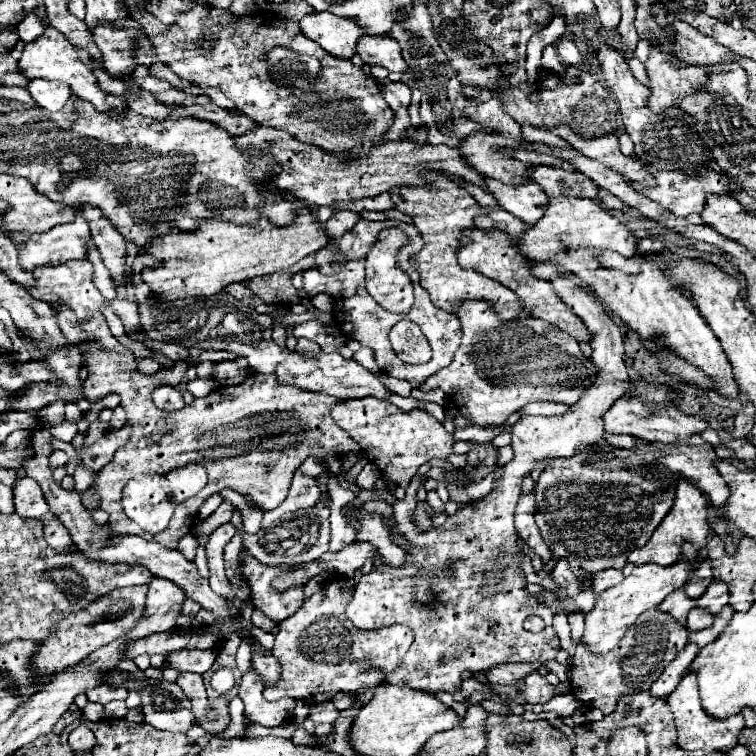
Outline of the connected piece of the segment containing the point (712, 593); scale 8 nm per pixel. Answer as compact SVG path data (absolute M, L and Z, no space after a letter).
M713 580L711 586L707 588L707 592L701 598L697 598L697 608L703 608L705 612L715 616L721 612L721 608L727 604L727 600L729 600L727 584Z

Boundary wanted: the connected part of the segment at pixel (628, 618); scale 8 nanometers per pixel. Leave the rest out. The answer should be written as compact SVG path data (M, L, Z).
M683 544L683 558L673 566L657 566L657 564L643 564L637 566L631 576L627 576L621 584L607 588L601 592L595 600L595 606L591 612L585 614L585 630L581 636L581 644L589 648L591 654L601 656L613 650L613 646L623 638L627 628L637 620L637 616L649 608L657 608L671 592L683 588L683 584L689 580L693 568L699 566L701 554L691 546Z

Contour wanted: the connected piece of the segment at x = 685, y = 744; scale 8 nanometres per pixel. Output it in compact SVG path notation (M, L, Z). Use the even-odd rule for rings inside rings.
M685 674L679 682L679 686L669 694L669 708L673 712L675 718L675 726L677 726L677 746L683 750L705 750L705 752L727 752L733 746L737 746L737 736L739 732L745 728L743 716L735 714L729 716L727 720L715 720L711 716L707 716L701 708L701 698L697 694L697 676Z

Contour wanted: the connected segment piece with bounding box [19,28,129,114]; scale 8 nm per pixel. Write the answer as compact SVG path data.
M47 28L43 32L41 38L25 44L25 50L23 50L23 56L19 60L19 70L23 76L27 78L45 78L45 80L61 80L61 82L67 82L71 84L73 92L91 102L93 108L97 112L121 112L125 114L129 110L129 104L127 104L127 98L125 96L113 96L113 94L107 94L99 88L99 82L97 82L97 76L95 76L95 64L91 60L91 56L85 52L85 50L79 50L75 48L59 30L55 28Z

